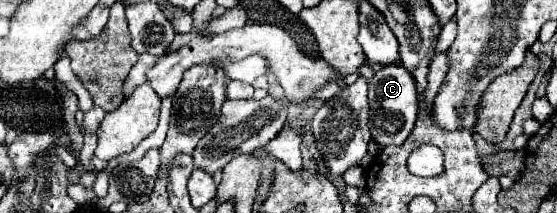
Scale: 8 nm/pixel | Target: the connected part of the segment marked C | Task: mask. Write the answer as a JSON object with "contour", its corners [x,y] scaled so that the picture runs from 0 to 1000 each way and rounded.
{"contour":[[[689,310],[682,319],[668,385],[661,394],[661,469],[664,469],[664,629],[675,676],[689,685],[718,685],[740,620],[750,526],[750,451],[740,347],[722,310]]]}

